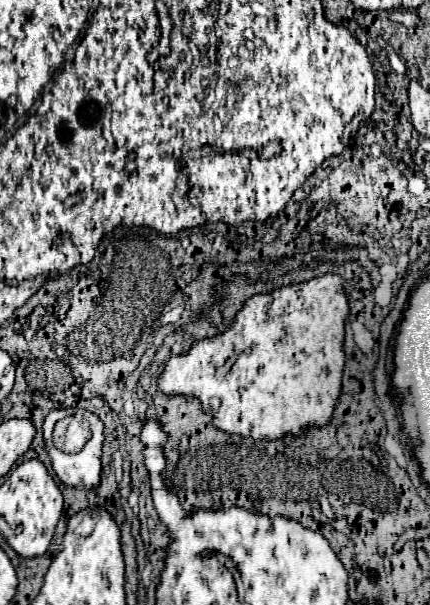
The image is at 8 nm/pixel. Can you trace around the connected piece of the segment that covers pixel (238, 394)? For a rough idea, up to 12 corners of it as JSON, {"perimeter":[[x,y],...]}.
{"perimeter":[[339,275],[255,295],[169,357],[167,395],[253,439],[331,421]]}

